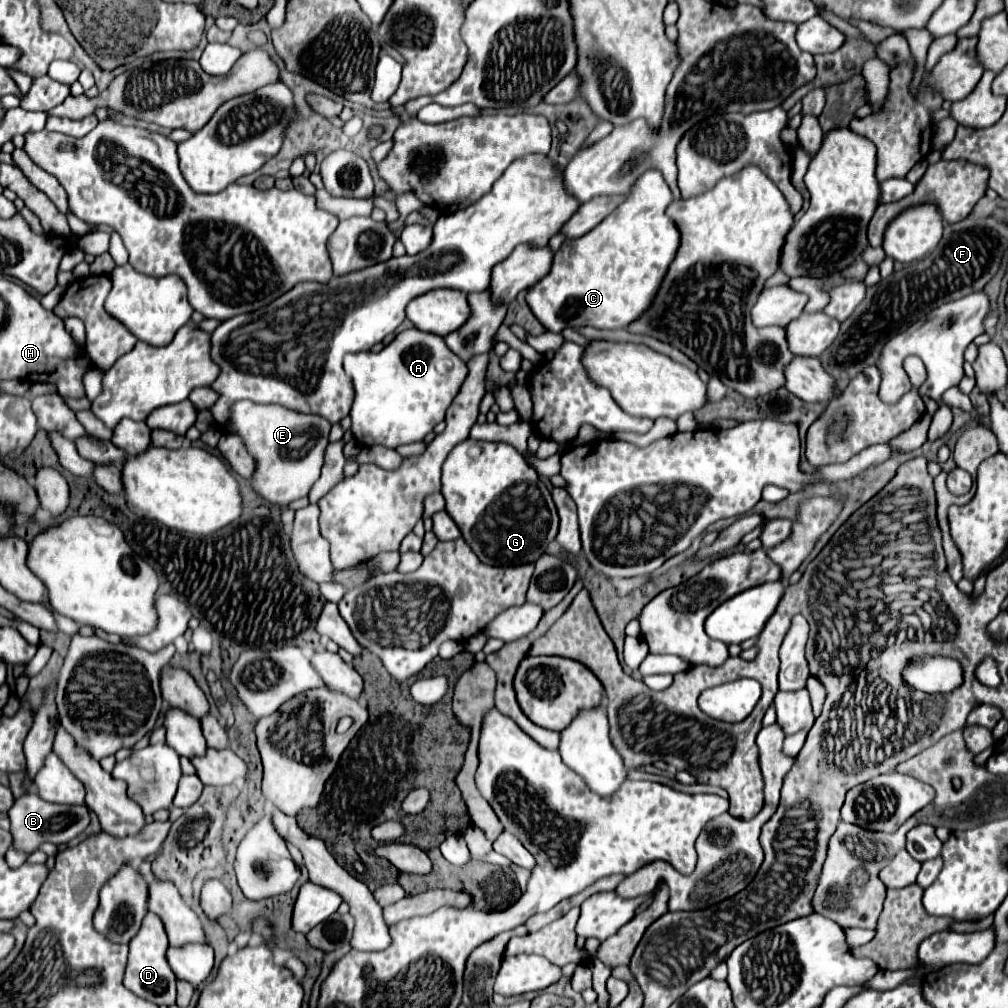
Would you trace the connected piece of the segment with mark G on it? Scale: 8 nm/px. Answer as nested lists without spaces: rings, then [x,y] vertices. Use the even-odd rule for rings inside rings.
[[[473,438],[463,440],[463,444],[455,446],[443,464],[443,498],[445,512],[455,520],[461,530],[461,536],[477,554],[483,564],[489,566],[517,566],[535,562],[541,554],[545,554],[547,544],[557,536],[557,510],[551,498],[549,488],[541,482],[539,474],[523,460],[523,456],[505,442],[479,442]]]

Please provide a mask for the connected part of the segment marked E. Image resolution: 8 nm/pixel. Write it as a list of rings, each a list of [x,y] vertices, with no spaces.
[[[243,400],[231,406],[231,430],[243,440],[247,452],[255,458],[257,468],[251,478],[251,488],[263,500],[287,506],[309,494],[321,474],[323,454],[329,444],[331,424],[327,424],[325,418],[319,418],[319,414],[299,414],[279,404],[255,404]]]

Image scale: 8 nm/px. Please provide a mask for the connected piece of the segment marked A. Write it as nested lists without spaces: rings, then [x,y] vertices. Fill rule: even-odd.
[[[411,328],[411,330],[397,334],[395,340],[377,354],[357,352],[357,354],[345,356],[345,370],[353,378],[353,386],[355,386],[355,400],[349,412],[353,420],[351,432],[355,440],[361,446],[383,444],[387,448],[397,448],[401,444],[423,440],[433,430],[433,426],[445,418],[445,412],[451,400],[457,396],[467,376],[465,362],[459,356],[451,354],[451,350],[447,350],[445,338],[431,334],[431,332],[423,332],[419,328]]]

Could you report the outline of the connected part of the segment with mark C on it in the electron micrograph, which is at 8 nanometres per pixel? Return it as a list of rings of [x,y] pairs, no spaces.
[[[647,170],[629,192],[629,198],[591,234],[563,242],[551,272],[527,290],[527,304],[545,330],[561,332],[567,326],[625,328],[649,308],[679,248],[679,230],[665,214],[669,202],[671,190],[661,172]]]

